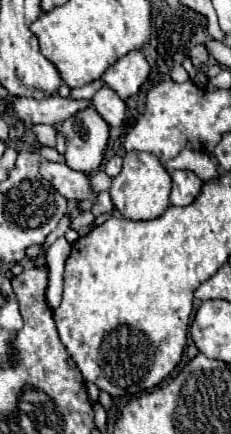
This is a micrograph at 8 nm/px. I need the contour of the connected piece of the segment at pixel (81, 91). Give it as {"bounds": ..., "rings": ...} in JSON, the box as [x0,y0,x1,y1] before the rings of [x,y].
{"bounds":[67,80,103,100],"rings":[[[97,80],[97,82],[91,82],[91,84],[87,84],[87,86],[73,88],[73,90],[69,92],[69,96],[67,96],[67,98],[71,98],[71,100],[91,100],[91,98],[93,98],[93,94],[95,94],[101,86],[103,86],[103,82],[101,82],[101,80]]]}

